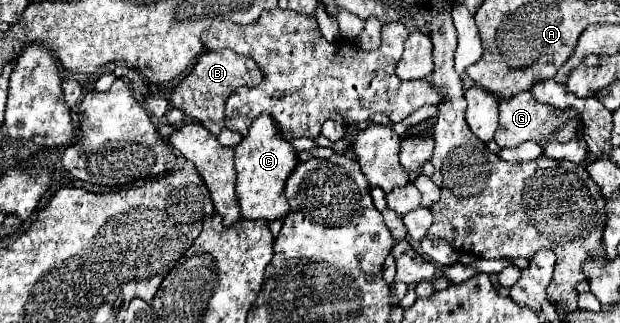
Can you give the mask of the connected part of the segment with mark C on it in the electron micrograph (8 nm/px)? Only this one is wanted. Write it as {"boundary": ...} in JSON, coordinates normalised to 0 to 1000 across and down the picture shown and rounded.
{"boundary":[[[431,350],[418,356],[405,381],[402,412],[379,455],[382,610],[389,635],[389,666],[395,678],[431,678],[431,684],[456,678],[466,653],[466,628],[456,604],[456,579],[476,511],[482,511],[482,492],[469,437],[450,412],[437,356]]]}

